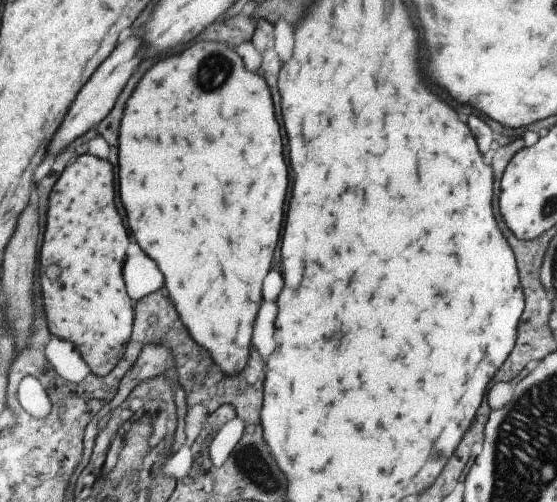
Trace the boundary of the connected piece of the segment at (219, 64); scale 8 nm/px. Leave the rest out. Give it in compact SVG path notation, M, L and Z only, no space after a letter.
M196 42L184 48L180 54L162 58L154 62L134 86L130 98L124 104L124 112L120 118L120 134L118 134L118 194L126 212L126 224L134 240L140 244L142 252L154 260L158 270L164 276L164 284L168 288L168 296L182 320L188 326L190 336L200 342L202 348L208 350L212 360L225 375L236 375L246 366L250 332L256 310L260 306L260 284L272 264L272 252L280 236L282 212L288 188L288 174L282 156L282 138L274 120L270 92L264 78L258 72L248 72L242 64L242 58L234 48L219 42Z

